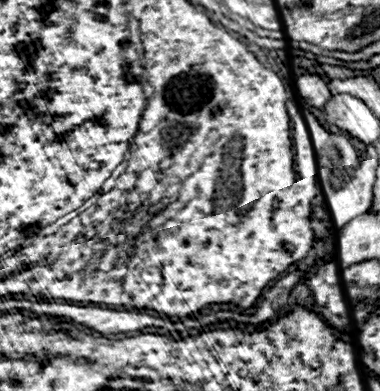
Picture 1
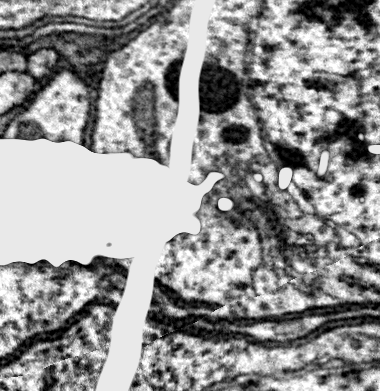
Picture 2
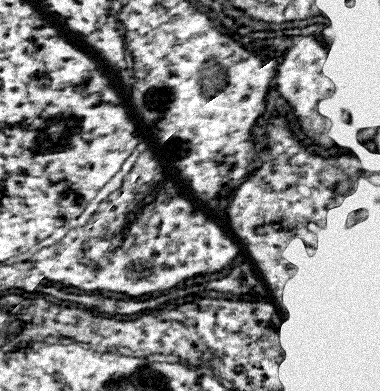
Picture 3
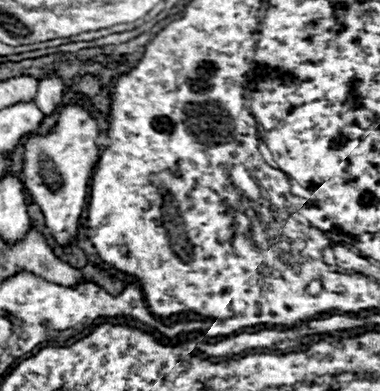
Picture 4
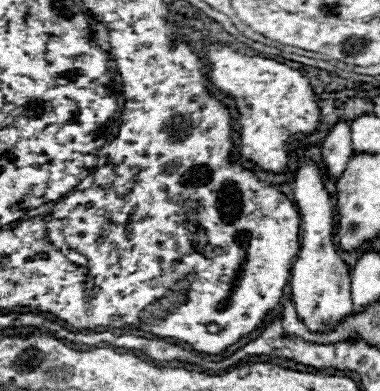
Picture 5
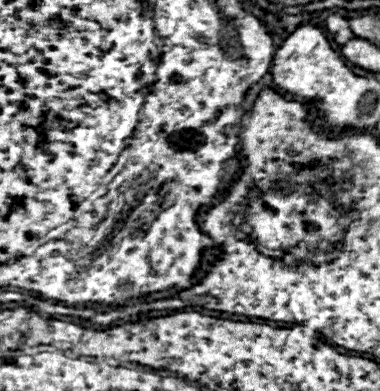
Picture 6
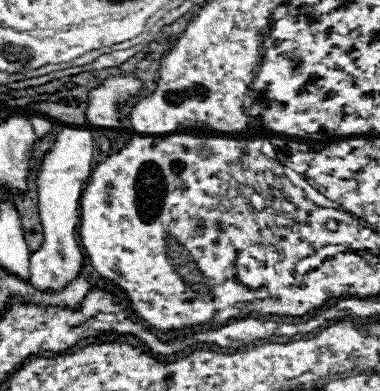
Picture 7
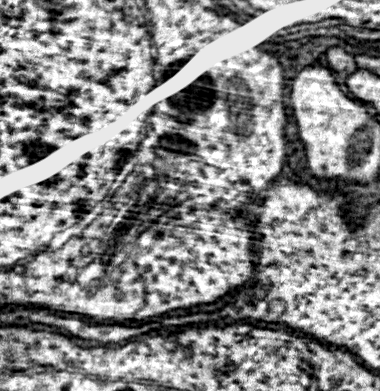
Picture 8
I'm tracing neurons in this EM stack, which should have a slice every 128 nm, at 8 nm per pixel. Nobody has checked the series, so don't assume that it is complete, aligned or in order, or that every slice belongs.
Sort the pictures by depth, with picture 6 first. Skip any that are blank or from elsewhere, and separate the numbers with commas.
6, 3, 8, 2, 1, 4, 7, 5

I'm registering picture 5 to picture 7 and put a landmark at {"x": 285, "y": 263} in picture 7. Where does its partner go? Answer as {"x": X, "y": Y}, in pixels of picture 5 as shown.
{"x": 94, "y": 273}

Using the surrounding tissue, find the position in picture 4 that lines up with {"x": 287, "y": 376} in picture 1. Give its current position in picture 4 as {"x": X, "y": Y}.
{"x": 127, "y": 373}

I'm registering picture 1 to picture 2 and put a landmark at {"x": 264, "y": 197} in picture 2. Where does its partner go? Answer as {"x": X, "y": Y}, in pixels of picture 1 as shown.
{"x": 131, "y": 200}

